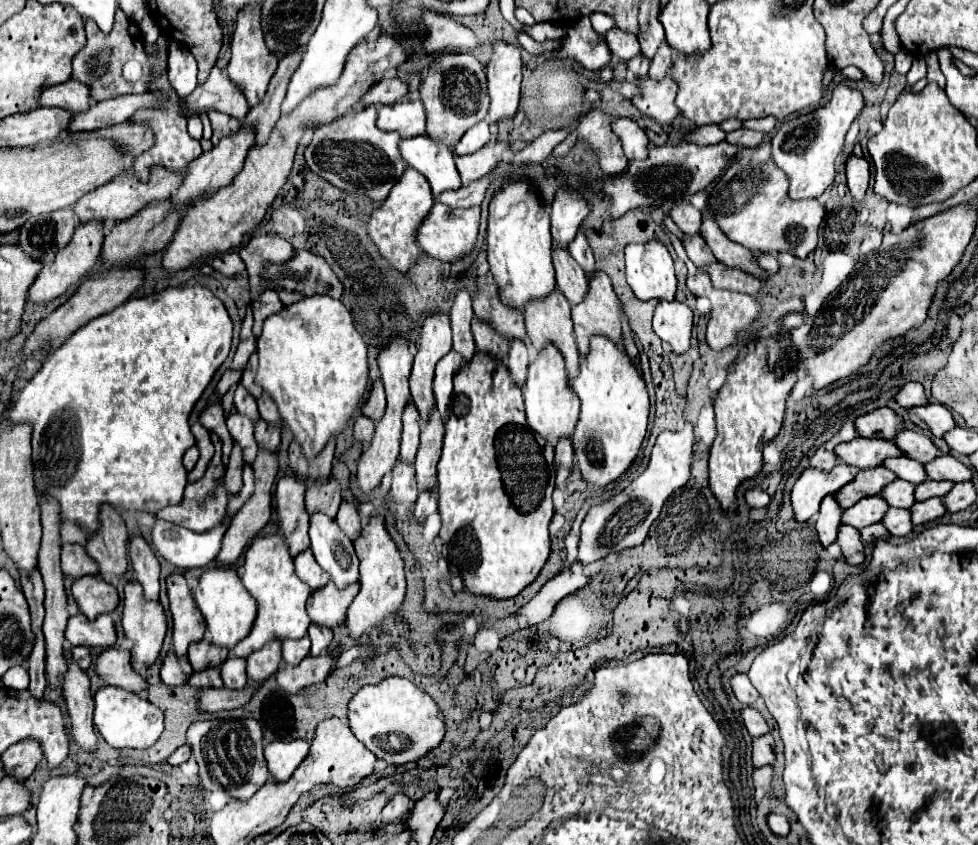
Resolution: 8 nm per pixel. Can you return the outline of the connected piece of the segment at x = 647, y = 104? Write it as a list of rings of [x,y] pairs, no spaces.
[[[667,76],[663,82],[653,84],[653,80],[641,80],[641,96],[633,98],[631,102],[649,118],[653,118],[659,124],[671,124],[681,110],[675,106],[675,96],[677,96],[677,82]]]

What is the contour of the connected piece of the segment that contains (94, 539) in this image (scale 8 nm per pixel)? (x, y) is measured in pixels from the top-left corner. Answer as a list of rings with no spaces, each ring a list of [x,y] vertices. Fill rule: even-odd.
[[[101,506],[101,530],[97,530],[87,540],[87,554],[99,564],[99,576],[111,582],[115,576],[125,576],[127,572],[127,528],[117,510],[111,506]]]

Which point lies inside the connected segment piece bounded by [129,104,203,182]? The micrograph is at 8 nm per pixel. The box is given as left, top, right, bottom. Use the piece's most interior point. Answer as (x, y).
(173, 148)

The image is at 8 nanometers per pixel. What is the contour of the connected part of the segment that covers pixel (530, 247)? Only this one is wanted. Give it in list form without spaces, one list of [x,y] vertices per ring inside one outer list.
[[[513,180],[515,182],[499,190],[489,204],[487,262],[493,282],[499,288],[499,300],[511,310],[523,312],[529,302],[545,300],[557,284],[551,258],[553,242],[549,236],[549,214],[535,192],[531,192],[527,180]]]

